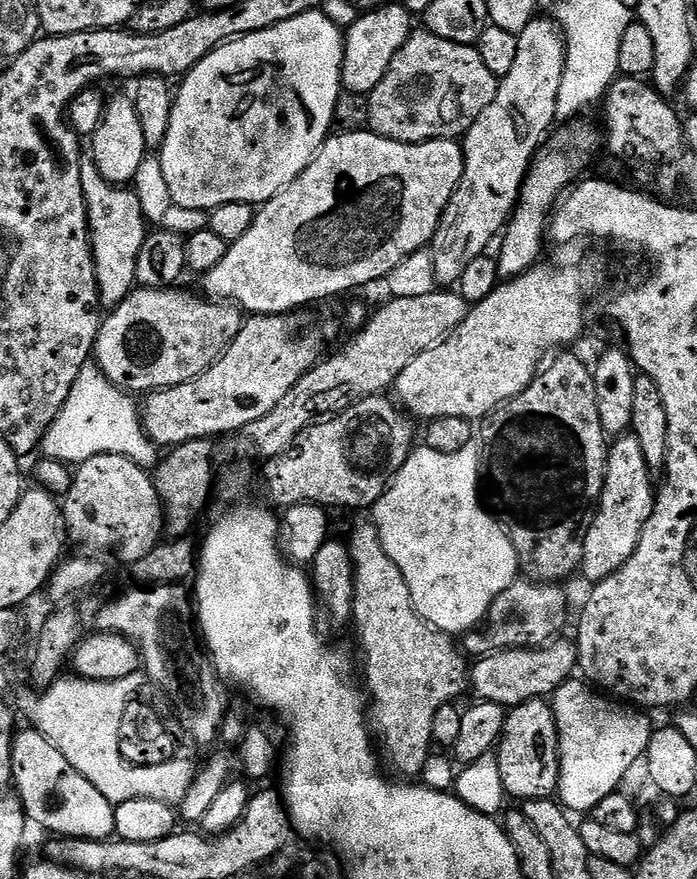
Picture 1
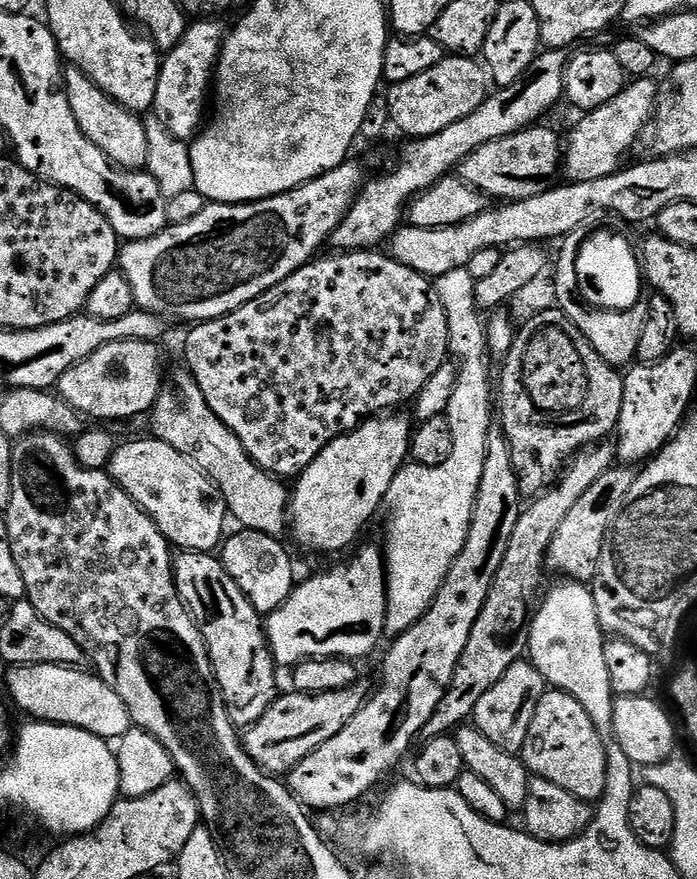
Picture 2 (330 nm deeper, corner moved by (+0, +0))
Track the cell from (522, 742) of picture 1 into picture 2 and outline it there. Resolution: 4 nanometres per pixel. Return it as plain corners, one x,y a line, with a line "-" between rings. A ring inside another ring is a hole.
555,690
545,691
538,710
534,710
534,722
526,734
522,759
532,776
546,778
554,786
562,786
574,798
589,802
599,801
606,790
606,750
604,740
598,734
590,714
582,710
570,694

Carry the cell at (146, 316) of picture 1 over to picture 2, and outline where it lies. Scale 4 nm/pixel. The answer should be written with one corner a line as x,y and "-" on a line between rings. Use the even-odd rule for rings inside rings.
150,340
110,342
110,346
94,350
90,358
70,366
70,370
60,376
58,395
81,417
96,420
92,422
132,420
143,412
144,415
151,413
166,379
160,347
159,343

